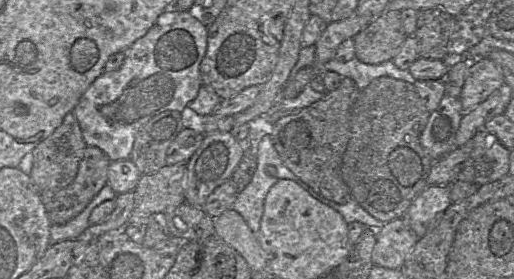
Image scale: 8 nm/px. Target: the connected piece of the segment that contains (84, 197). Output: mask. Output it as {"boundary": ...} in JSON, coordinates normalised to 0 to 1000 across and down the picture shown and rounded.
{"boundary":[[[169,523],[144,645],[128,670],[78,685],[91,778],[101,806],[126,803],[154,771],[208,659],[214,573],[191,527]]]}

